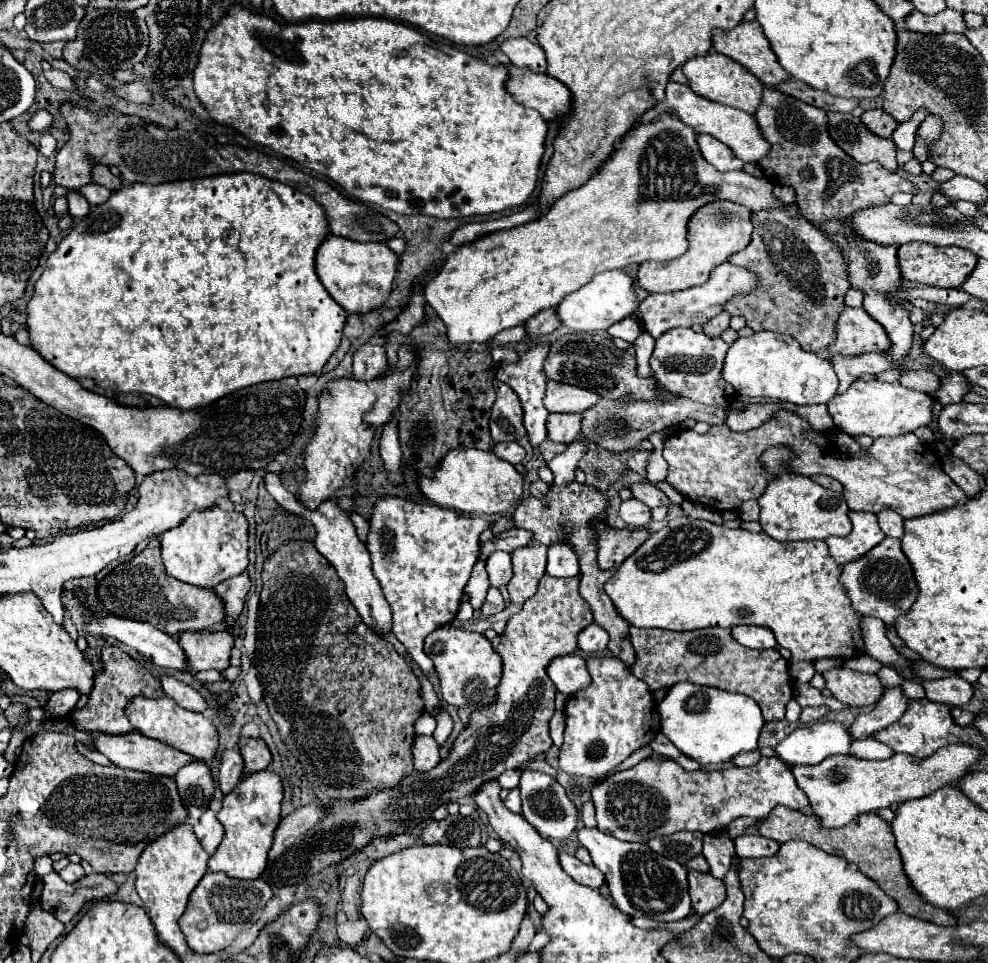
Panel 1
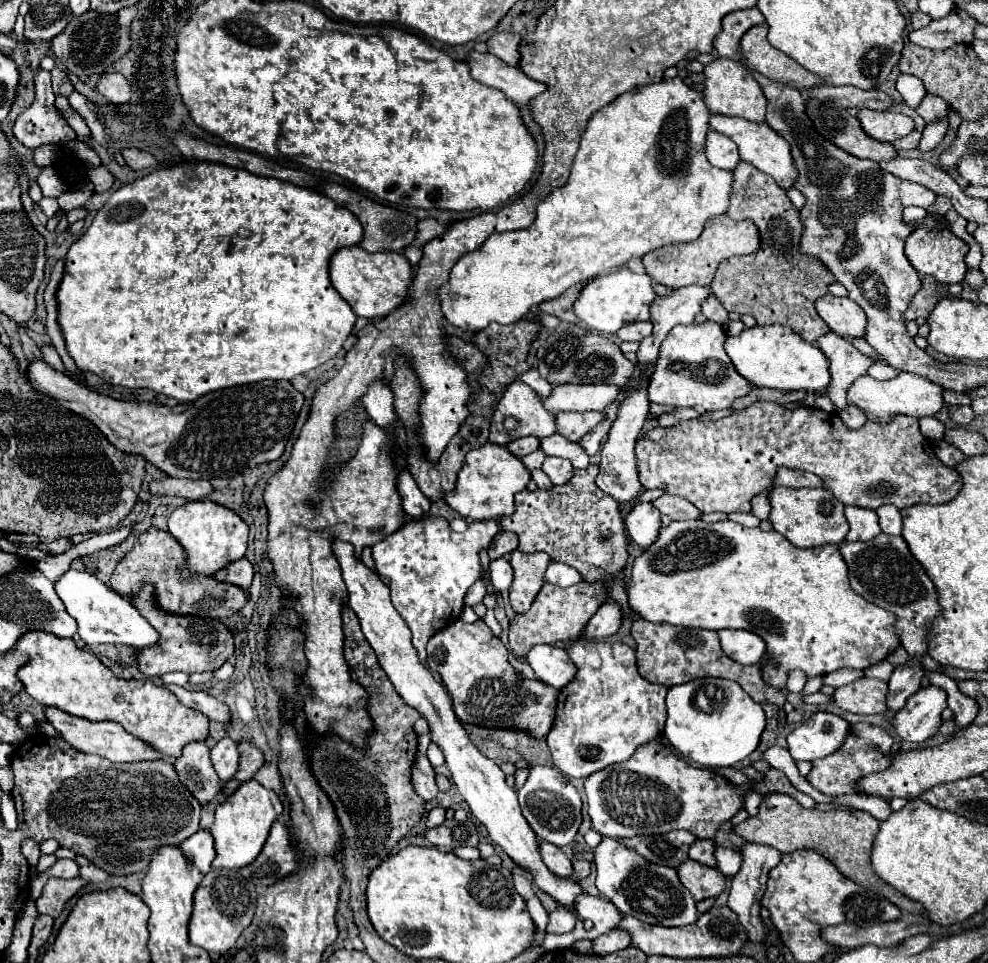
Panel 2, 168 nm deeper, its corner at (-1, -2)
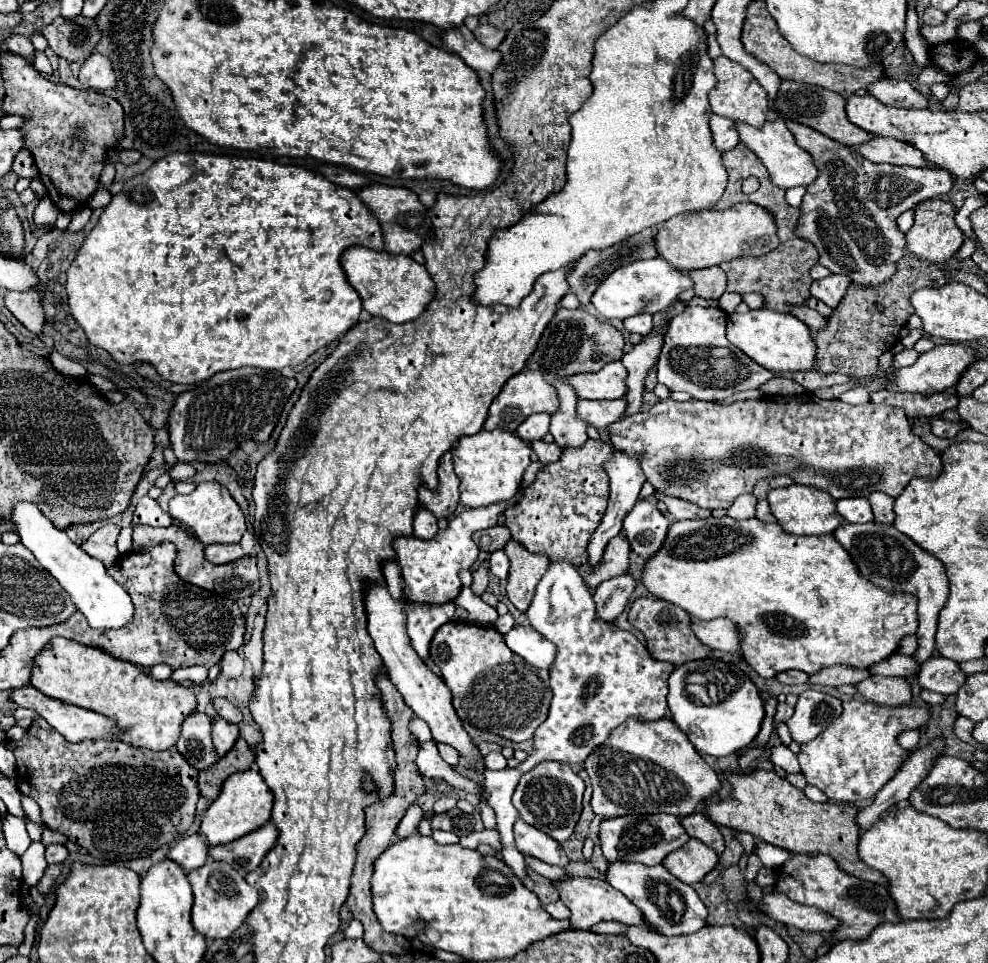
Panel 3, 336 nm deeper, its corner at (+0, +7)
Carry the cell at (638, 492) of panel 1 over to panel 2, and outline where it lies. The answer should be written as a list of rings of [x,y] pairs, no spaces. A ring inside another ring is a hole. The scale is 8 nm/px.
[[[662,495],[660,499],[654,501],[654,507],[662,513],[662,515],[670,515],[672,521],[680,521],[680,519],[700,519],[702,513],[698,511],[698,507],[694,507],[688,499],[678,497],[678,495]]]

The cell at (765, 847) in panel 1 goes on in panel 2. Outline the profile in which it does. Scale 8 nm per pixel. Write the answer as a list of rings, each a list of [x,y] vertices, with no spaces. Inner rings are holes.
[[[746,843],[742,847],[742,853],[744,853],[742,869],[732,877],[732,887],[730,887],[730,895],[728,895],[728,907],[738,915],[738,921],[746,929],[748,939],[754,941],[754,943],[760,943],[760,941],[764,941],[768,937],[768,925],[760,917],[760,899],[762,899],[762,895],[766,891],[768,871],[780,863],[782,855],[774,847],[754,845],[754,843]]]

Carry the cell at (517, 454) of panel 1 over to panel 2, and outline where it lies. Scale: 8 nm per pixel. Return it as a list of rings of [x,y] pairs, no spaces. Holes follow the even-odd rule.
[[[528,435],[528,437],[520,437],[520,439],[516,439],[516,441],[512,441],[512,443],[508,443],[508,449],[516,455],[516,457],[526,457],[528,453],[532,453],[532,451],[536,451],[540,447],[540,439],[536,439],[534,435]]]

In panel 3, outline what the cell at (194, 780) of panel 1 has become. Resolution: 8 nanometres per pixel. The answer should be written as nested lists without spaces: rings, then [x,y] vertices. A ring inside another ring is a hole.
[[[203,712],[191,714],[181,728],[181,738],[175,744],[179,754],[187,760],[189,766],[197,768],[197,772],[213,766],[219,756],[211,744],[211,720]]]

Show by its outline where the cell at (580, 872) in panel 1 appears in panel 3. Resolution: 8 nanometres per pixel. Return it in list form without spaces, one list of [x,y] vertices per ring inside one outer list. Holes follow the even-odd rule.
[[[521,818],[515,820],[513,832],[515,832],[517,850],[521,854],[535,856],[535,858],[539,858],[547,864],[555,864],[555,866],[561,866],[561,868],[565,868],[569,864],[559,842],[555,842],[551,836],[543,834],[541,830],[525,824]]]

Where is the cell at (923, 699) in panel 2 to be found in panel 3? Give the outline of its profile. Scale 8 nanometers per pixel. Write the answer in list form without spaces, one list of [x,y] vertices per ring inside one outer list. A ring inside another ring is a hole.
[[[935,656],[921,666],[917,682],[923,690],[939,694],[955,694],[959,686],[965,682],[965,674],[959,670],[957,662],[951,662],[949,658],[943,656]]]

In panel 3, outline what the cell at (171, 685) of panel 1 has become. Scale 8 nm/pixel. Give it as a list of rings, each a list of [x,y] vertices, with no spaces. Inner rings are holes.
[[[213,698],[213,708],[215,708],[217,714],[221,714],[231,724],[239,724],[241,718],[243,718],[241,712],[229,700],[225,700],[225,698]]]

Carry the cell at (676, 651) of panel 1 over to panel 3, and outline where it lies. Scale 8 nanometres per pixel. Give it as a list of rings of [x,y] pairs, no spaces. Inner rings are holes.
[[[637,598],[629,608],[629,622],[645,636],[647,650],[651,658],[669,662],[673,666],[681,666],[691,660],[703,660],[711,656],[711,648],[707,648],[699,638],[695,638],[691,630],[691,616],[685,610],[679,610],[679,606],[671,606],[669,602],[661,602],[657,598]]]

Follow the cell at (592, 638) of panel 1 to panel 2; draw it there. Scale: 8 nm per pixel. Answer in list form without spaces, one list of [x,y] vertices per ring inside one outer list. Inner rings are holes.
[[[606,599],[594,617],[588,621],[584,633],[588,639],[604,641],[612,637],[622,625],[622,607],[614,599]]]

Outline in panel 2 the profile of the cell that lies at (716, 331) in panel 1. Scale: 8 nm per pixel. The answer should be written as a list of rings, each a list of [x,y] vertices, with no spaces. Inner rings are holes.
[[[710,293],[708,299],[702,303],[702,313],[706,315],[706,319],[710,321],[716,321],[720,325],[726,325],[728,323],[728,311],[722,307],[722,303]]]

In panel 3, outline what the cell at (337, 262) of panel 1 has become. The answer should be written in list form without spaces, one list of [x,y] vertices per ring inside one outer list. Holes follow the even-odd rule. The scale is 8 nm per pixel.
[[[351,246],[343,252],[341,266],[347,276],[347,282],[361,296],[363,308],[371,316],[383,316],[389,322],[401,324],[417,318],[435,294],[435,284],[429,272],[411,256],[395,256],[389,252],[379,252],[363,246]]]

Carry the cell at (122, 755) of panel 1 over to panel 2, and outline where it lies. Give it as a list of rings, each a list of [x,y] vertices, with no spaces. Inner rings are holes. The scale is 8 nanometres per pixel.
[[[46,707],[44,717],[48,723],[52,723],[52,727],[60,733],[60,737],[66,743],[70,743],[74,749],[78,749],[82,753],[94,753],[94,755],[100,755],[100,757],[110,759],[114,763],[132,763],[132,761],[148,761],[148,759],[160,759],[162,757],[160,751],[152,749],[150,745],[142,743],[140,739],[134,739],[118,723],[112,723],[112,721],[92,723],[88,719],[76,719],[74,715],[68,715],[56,707]]]

